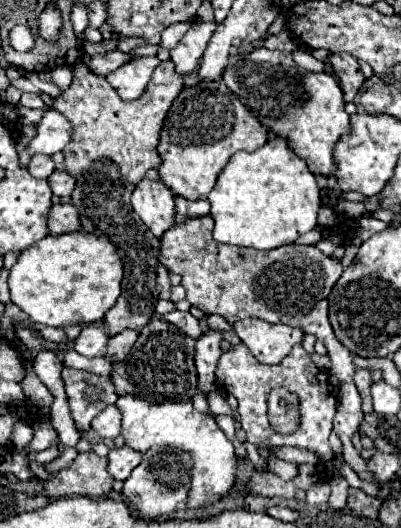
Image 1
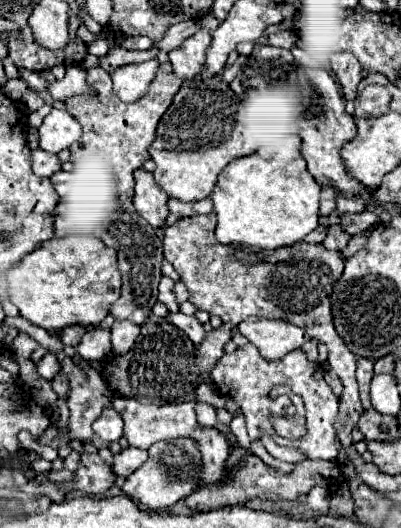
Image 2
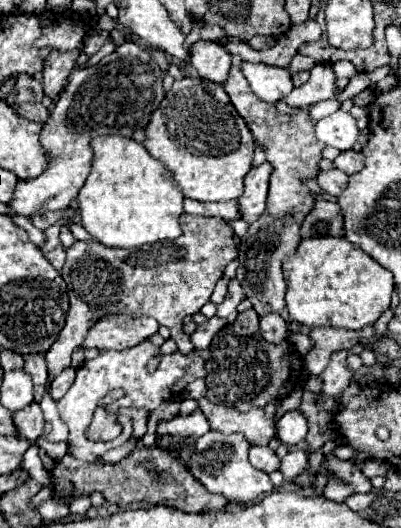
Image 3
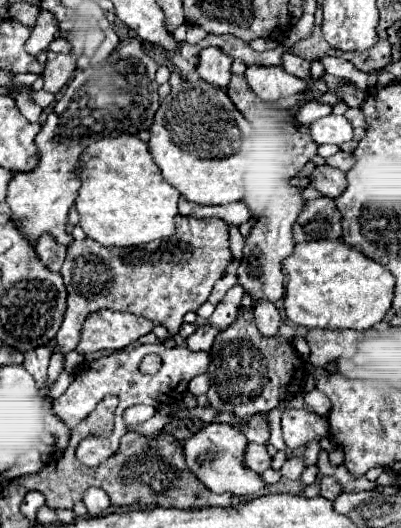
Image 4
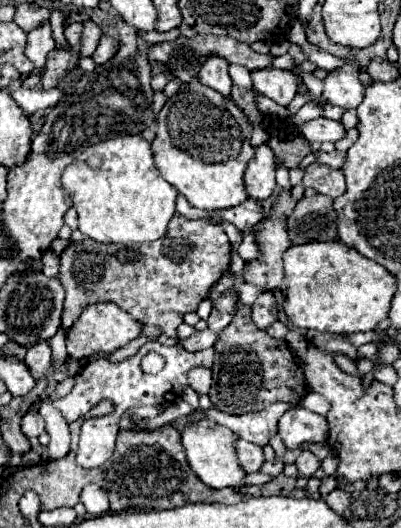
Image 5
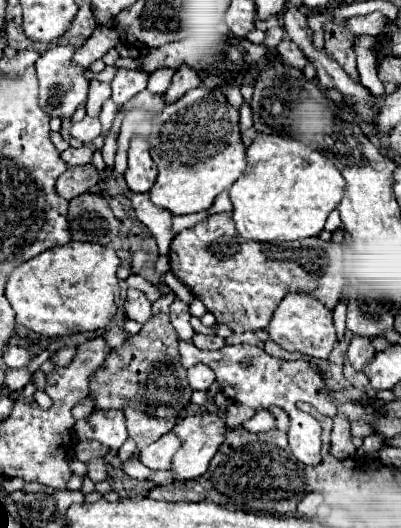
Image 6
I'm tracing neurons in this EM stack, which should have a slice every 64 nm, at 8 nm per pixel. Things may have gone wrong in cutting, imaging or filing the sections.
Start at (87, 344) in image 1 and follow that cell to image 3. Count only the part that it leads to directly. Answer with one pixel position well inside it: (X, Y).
(300, 343)

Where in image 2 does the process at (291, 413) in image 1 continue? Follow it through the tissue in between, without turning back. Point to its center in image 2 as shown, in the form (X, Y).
(294, 427)

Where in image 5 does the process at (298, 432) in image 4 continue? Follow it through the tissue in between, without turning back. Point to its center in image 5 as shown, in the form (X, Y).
(298, 425)

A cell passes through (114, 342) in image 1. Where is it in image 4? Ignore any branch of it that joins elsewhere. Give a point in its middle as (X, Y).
(267, 321)

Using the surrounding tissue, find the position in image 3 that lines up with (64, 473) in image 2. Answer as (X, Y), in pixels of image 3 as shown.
(336, 473)

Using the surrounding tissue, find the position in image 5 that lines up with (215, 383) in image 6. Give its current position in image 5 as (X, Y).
(185, 383)

